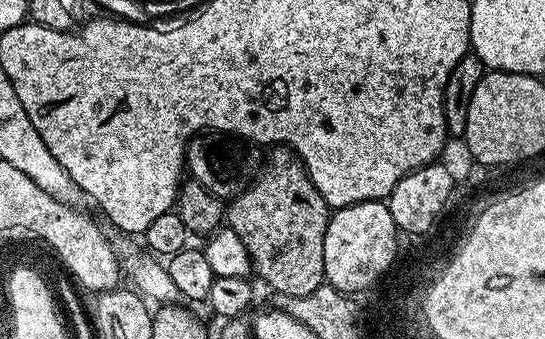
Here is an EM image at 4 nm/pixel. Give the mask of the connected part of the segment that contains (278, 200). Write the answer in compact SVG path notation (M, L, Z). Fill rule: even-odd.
M274 146L269 149L270 157L262 168L262 173L254 181L247 183L237 196L229 201L225 209L228 227L240 234L244 250L250 255L251 269L271 288L271 293L290 296L312 294L324 284L324 230L330 221L332 209L324 202L320 190L306 173L306 165L298 159L289 147Z

